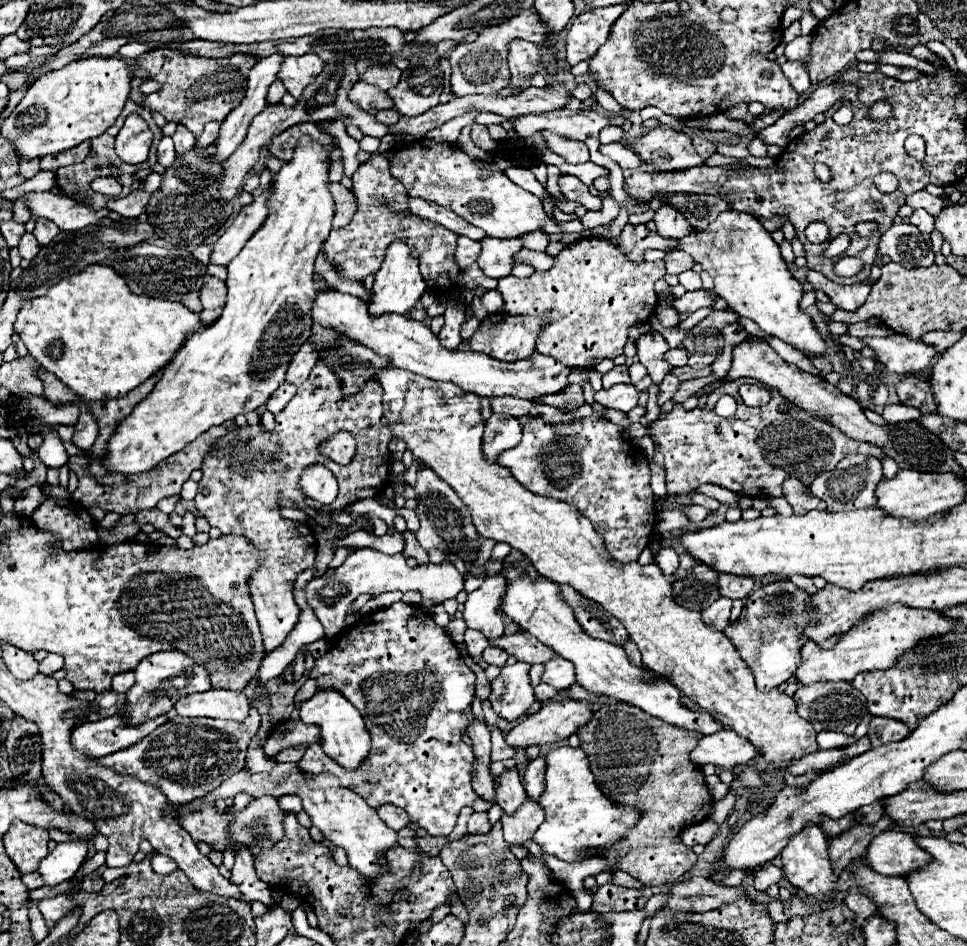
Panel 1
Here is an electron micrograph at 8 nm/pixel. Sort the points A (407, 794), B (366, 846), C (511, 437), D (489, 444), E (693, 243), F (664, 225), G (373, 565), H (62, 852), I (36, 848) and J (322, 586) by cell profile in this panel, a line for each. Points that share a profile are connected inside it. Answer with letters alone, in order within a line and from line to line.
A
B
C D
E
F
G J
H
I

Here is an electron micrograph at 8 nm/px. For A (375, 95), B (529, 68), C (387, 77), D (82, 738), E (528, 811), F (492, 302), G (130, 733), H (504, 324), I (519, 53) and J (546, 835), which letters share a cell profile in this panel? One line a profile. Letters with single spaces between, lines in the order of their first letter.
A
B I
C
D G
E
F
H
J

